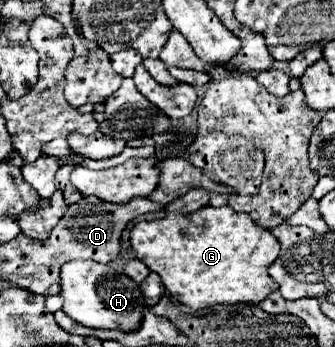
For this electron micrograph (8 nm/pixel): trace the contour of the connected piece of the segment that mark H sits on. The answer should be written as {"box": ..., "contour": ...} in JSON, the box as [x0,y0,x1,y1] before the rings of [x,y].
{"box":[60,260,146,330],"contour":[[[72,260],[60,268],[60,296],[64,298],[62,312],[90,328],[136,330],[146,306],[142,290],[134,280],[94,260]]]}

